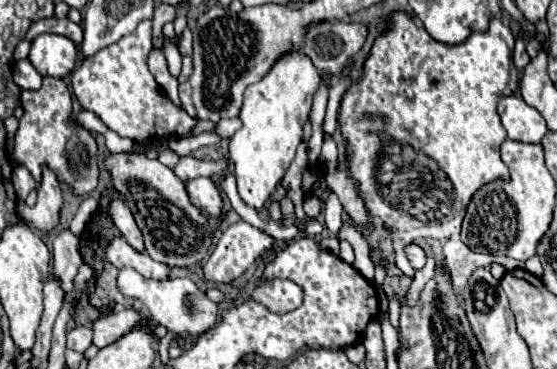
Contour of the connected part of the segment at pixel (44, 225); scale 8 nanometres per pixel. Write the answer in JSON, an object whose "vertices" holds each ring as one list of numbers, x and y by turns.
{"vertices":[[43,167,41,185,37,189,37,205,28,207,24,201,18,200,17,213,24,221,31,221,39,231,51,231,59,223,63,205,63,191,59,189,57,175]]}

